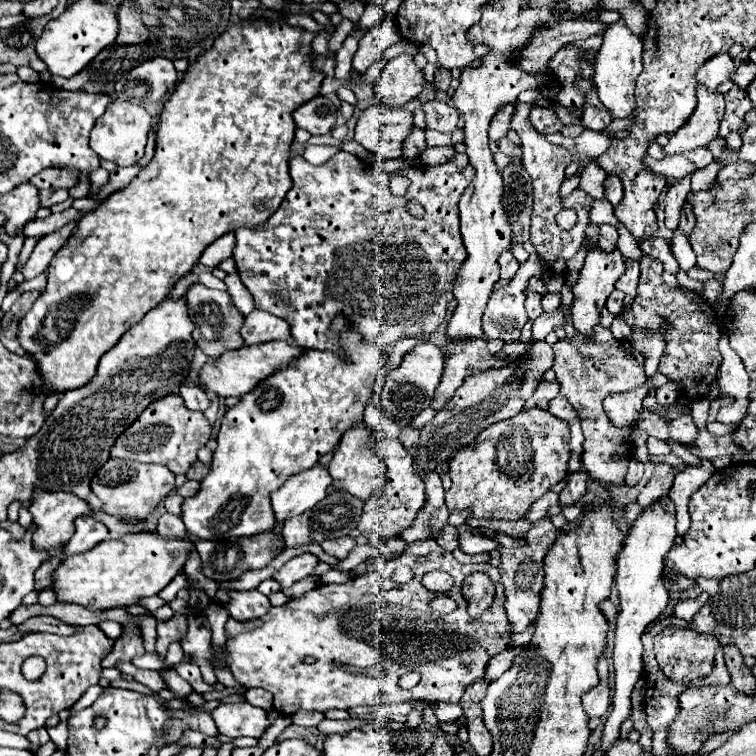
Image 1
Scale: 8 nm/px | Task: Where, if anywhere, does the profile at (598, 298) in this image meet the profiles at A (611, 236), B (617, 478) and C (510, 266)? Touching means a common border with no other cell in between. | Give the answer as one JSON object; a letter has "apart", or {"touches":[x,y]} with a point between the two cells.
{"A":{"touches":[604,250]},"B":{"touches":[593,336]},"C":"apart"}

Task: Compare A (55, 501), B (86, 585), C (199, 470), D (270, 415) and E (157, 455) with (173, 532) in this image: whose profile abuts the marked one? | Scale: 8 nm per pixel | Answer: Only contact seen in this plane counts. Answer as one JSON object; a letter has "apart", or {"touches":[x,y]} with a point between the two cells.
{"A":"apart","B":{"touches":[173,538]},"C":"apart","D":{"touches":[185,528]},"E":"apart"}

